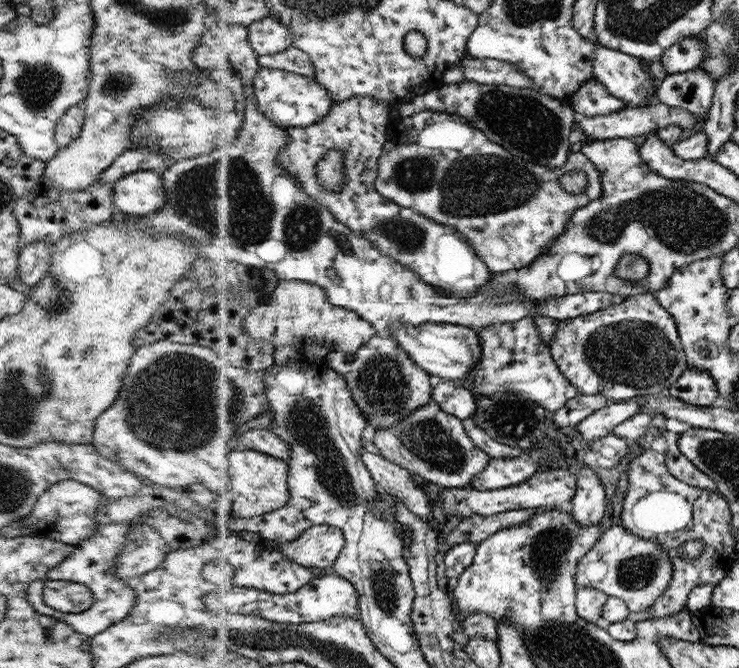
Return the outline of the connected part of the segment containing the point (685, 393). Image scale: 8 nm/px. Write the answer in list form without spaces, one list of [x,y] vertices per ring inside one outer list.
[[[687,369],[677,383],[670,385],[669,393],[682,402],[703,407],[720,403],[717,382],[704,370]]]

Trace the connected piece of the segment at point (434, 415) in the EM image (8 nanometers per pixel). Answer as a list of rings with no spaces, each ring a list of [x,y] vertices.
[[[436,401],[408,415],[394,427],[377,429],[372,442],[388,460],[443,488],[469,488],[472,478],[485,470],[491,458],[474,444],[466,432],[465,420],[446,412]]]

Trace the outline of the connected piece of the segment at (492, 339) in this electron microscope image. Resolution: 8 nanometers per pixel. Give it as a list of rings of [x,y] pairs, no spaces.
[[[533,318],[488,324],[478,329],[478,337],[482,342],[482,358],[478,360],[471,380],[461,384],[472,391],[474,397],[484,397],[498,390],[516,392],[548,411],[555,411],[579,395],[578,388],[564,376],[549,346],[542,341]]]

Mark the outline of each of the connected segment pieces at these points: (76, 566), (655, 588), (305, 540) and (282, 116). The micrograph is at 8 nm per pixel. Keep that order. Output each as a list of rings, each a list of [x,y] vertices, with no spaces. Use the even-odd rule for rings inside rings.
[[[130,521],[126,523],[99,524],[94,534],[86,539],[82,539],[76,545],[74,553],[70,553],[68,558],[45,573],[45,578],[33,580],[28,586],[27,599],[33,606],[34,611],[70,624],[76,632],[85,635],[87,639],[104,632],[112,624],[124,620],[130,614],[130,610],[134,608],[136,593],[130,584],[114,571],[114,566],[116,566],[116,556],[120,554],[130,528],[132,528]],[[48,579],[71,580],[88,586],[93,592],[92,606],[88,610],[76,614],[61,613],[59,610],[46,606],[43,599],[43,590],[44,583]]]
[[[612,525],[598,538],[598,543],[581,559],[577,567],[577,588],[594,587],[622,599],[630,612],[642,612],[660,599],[672,580],[672,561],[668,551],[656,541],[632,533],[624,525]]]
[[[318,525],[304,531],[294,541],[273,542],[271,545],[306,568],[328,569],[334,568],[346,548],[346,533],[340,527]]]
[[[263,67],[255,78],[255,87],[259,107],[272,122],[282,128],[305,128],[324,120],[336,105],[332,92],[316,77],[302,73]]]

